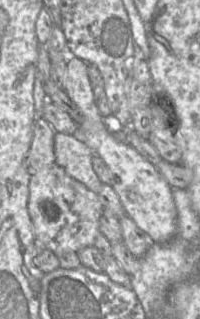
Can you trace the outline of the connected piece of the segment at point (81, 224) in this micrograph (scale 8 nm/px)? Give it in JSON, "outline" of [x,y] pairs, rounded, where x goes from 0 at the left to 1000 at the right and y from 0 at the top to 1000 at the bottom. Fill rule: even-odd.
{"outline":[[[175,354],[160,439],[130,489],[145,552],[135,655],[180,755],[200,755],[280,803],[330,790],[385,793],[470,768],[495,724],[495,690],[520,661],[490,611],[365,561],[305,527],[270,486],[275,411]]]}

